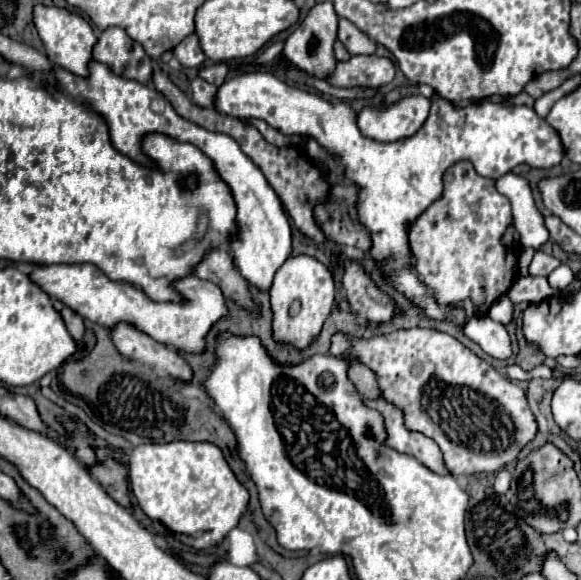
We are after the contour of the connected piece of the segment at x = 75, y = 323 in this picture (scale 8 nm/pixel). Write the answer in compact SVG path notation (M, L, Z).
M67 306L61 310L61 316L63 316L63 320L65 320L65 326L67 326L69 334L73 336L73 340L75 340L75 342L81 342L81 338L83 338L83 332L85 332L83 318L81 318L77 312L73 312L71 308L67 308Z

